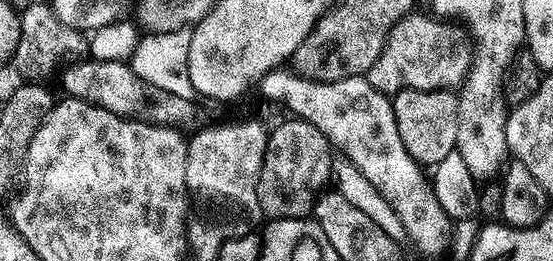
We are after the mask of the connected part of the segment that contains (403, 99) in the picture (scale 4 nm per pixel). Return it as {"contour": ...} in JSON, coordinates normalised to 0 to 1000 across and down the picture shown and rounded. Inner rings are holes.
{"contour":[[[738,341],[711,368],[709,391],[723,540],[731,540],[731,571],[745,586],[749,613],[765,632],[787,632],[799,621],[810,586],[823,579],[828,559],[828,372],[819,345]]]}

